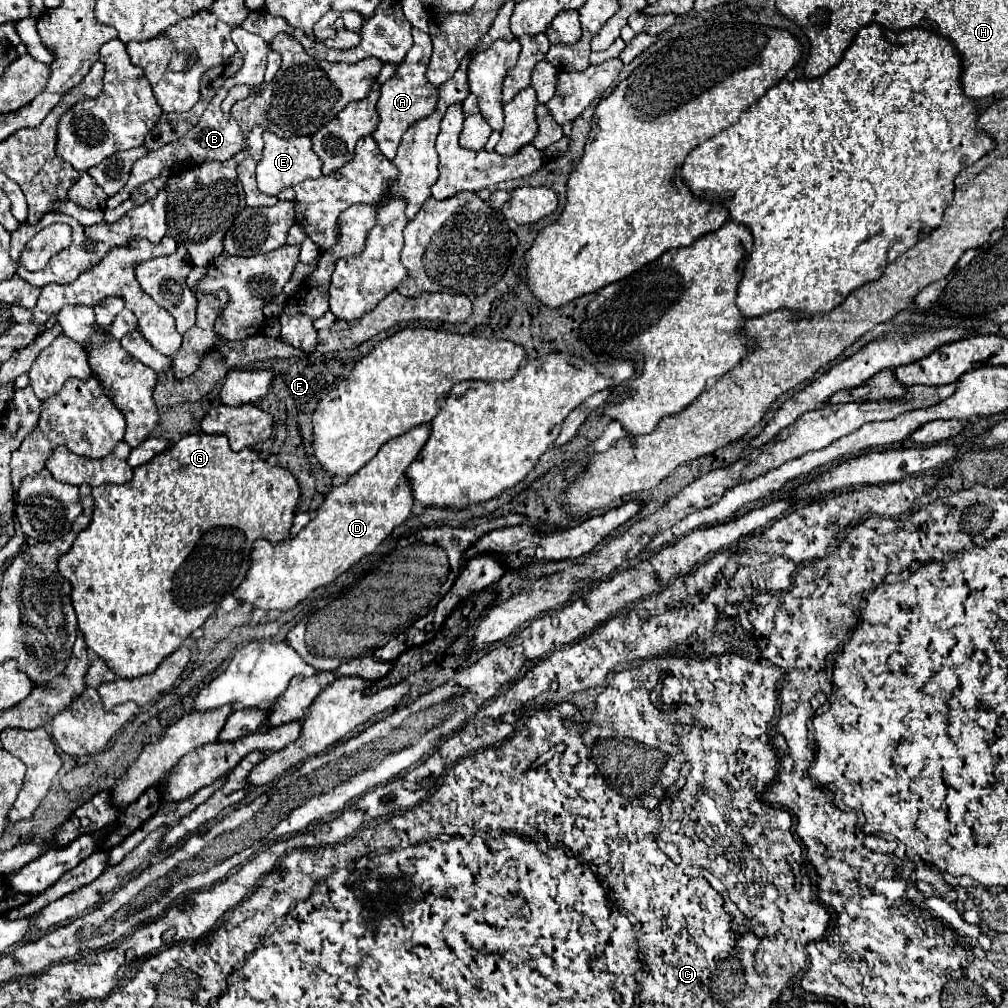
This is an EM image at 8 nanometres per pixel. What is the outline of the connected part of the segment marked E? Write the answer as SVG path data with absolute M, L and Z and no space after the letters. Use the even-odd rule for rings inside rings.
M263 132L265 148L263 158L257 164L257 186L261 192L269 196L277 196L283 188L295 186L307 178L319 178L321 176L321 160L311 150L311 138L309 136L293 136L293 138L279 138L273 132Z

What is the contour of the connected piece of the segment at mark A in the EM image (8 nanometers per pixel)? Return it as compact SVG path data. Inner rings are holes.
M413 28L413 41L413 48L407 52L407 56L405 56L403 64L399 66L397 74L381 86L381 96L379 96L377 106L375 106L375 110L379 114L379 126L373 132L373 140L377 142L379 150L389 160L395 158L397 146L399 146L405 130L413 122L429 116L429 112L433 112L433 108L437 104L437 88L433 84L429 84L429 80L425 76L433 50L431 38L429 38L429 34Z

